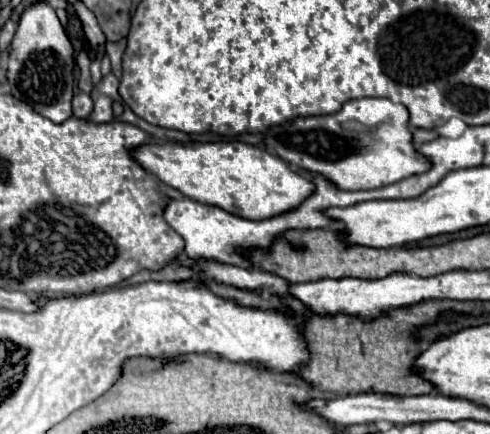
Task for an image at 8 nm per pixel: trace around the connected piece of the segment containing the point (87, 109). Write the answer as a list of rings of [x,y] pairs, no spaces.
[[[79,93],[72,100],[73,115],[77,118],[87,119],[93,111],[93,100],[90,95]]]

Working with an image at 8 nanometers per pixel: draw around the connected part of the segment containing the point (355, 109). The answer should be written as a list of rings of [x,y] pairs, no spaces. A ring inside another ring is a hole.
[[[353,99],[331,115],[295,117],[285,125],[271,125],[263,133],[263,147],[287,163],[319,173],[337,189],[359,191],[397,183],[429,169],[429,161],[415,153],[409,113],[389,99]]]

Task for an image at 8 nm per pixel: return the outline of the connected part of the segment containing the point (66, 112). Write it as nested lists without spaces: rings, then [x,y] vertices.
[[[43,1],[25,9],[19,21],[19,29],[9,47],[7,59],[7,85],[11,89],[9,93],[19,101],[27,101],[27,105],[31,105],[39,115],[55,123],[63,123],[71,117],[73,69],[75,69],[73,45],[63,25],[59,23],[53,7],[47,1]]]

